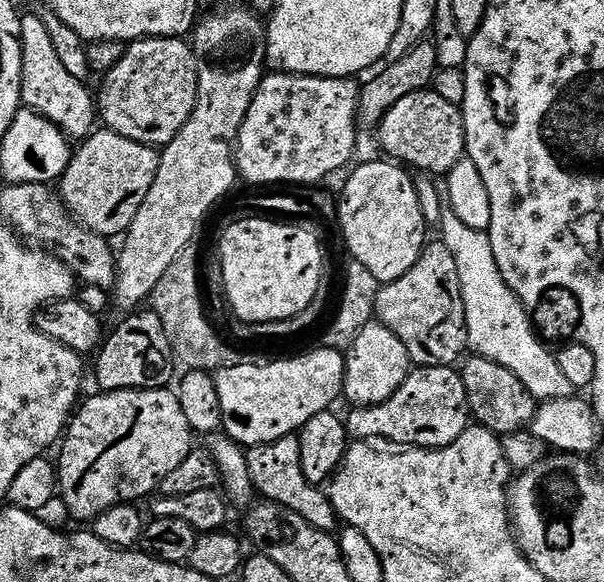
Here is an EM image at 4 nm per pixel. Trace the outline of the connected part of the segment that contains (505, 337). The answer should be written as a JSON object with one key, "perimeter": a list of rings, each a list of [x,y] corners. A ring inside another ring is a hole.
{"perimeter":[[[445,197],[441,201],[441,209],[444,212],[438,221],[437,230],[443,234],[440,235],[442,243],[449,249],[449,253],[453,253],[457,261],[457,277],[461,277],[461,297],[465,305],[468,348],[478,358],[497,361],[497,365],[505,365],[505,369],[509,369],[509,373],[513,373],[513,377],[517,377],[517,381],[521,381],[521,385],[525,385],[525,389],[529,389],[529,393],[537,401],[572,398],[576,394],[576,387],[569,385],[569,380],[562,375],[548,344],[535,334],[535,325],[528,308],[523,307],[519,298],[513,293],[513,289],[505,285],[505,277],[501,269],[497,269],[497,257],[493,257],[490,234],[486,231],[469,229],[469,225],[463,224],[458,219],[457,213],[450,211],[451,206]]]}

